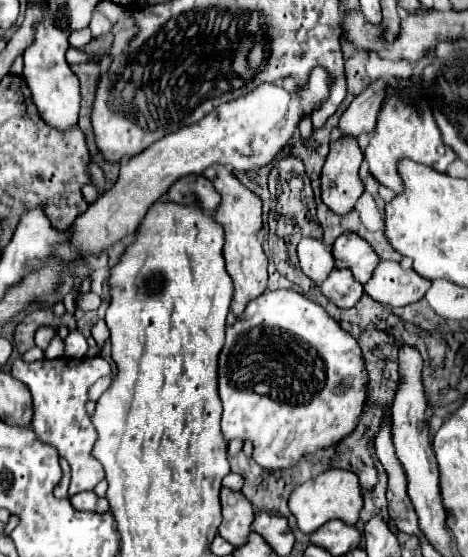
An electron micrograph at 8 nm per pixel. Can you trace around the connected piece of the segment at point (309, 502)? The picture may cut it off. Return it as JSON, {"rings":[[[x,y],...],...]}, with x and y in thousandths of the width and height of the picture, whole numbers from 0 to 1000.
{"rings":[[[697,842],[684,853],[667,856],[662,864],[650,864],[645,871],[637,871],[620,889],[615,910],[637,935],[637,950],[654,961],[671,957],[705,932],[726,932],[744,943],[756,943],[765,935],[765,921],[774,914],[774,889],[769,889],[765,856],[748,846],[735,846],[735,842]]]}

